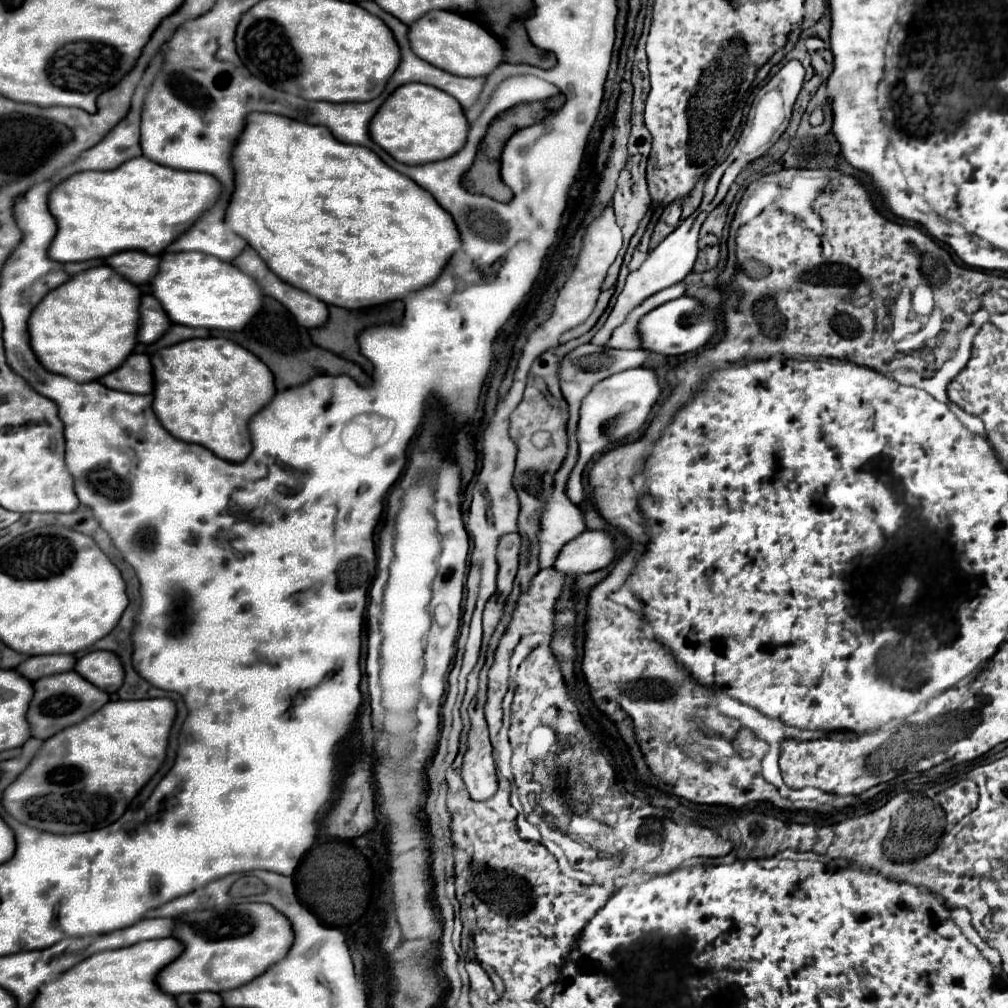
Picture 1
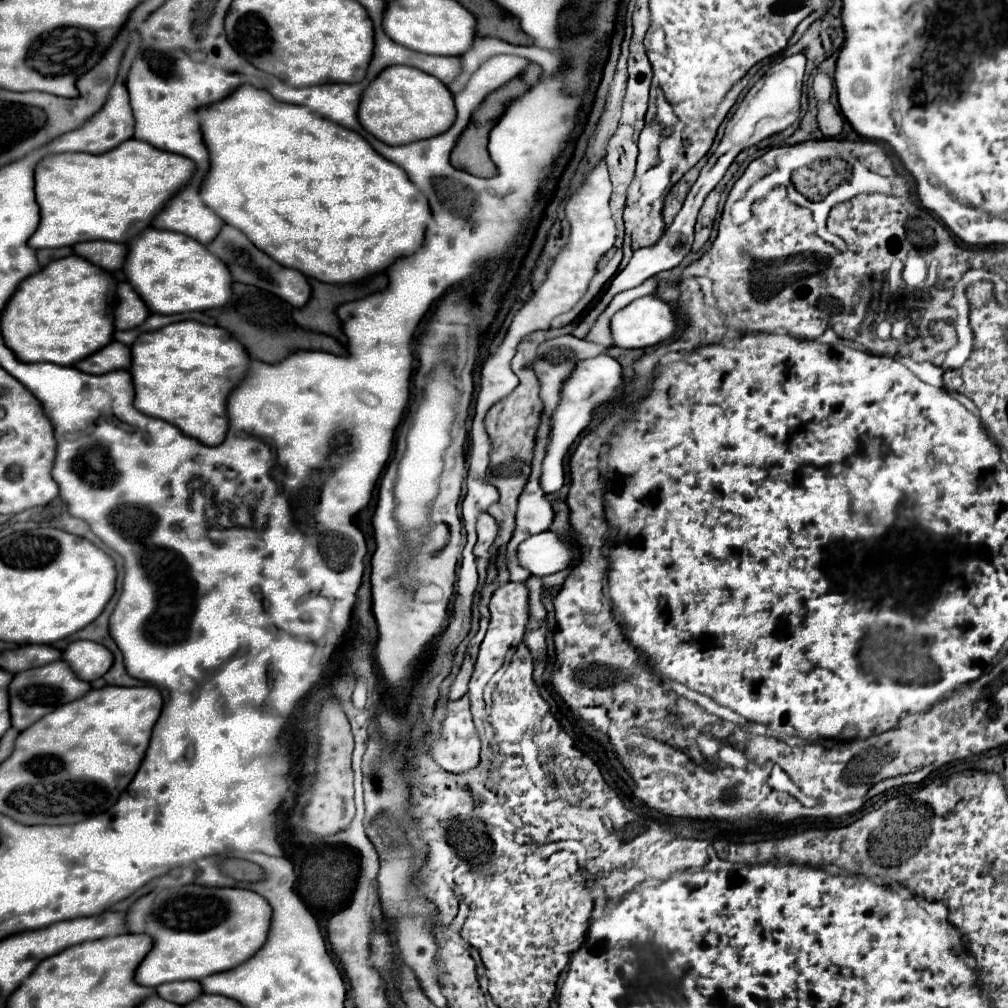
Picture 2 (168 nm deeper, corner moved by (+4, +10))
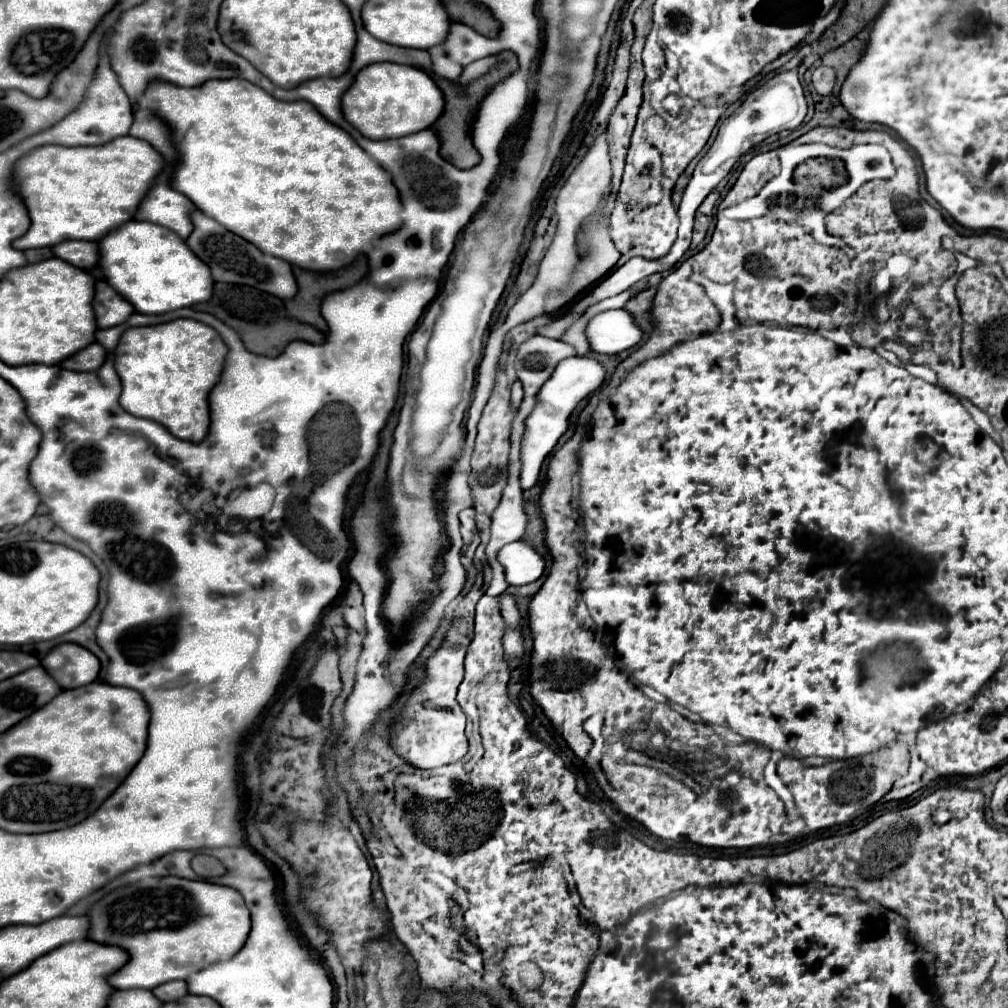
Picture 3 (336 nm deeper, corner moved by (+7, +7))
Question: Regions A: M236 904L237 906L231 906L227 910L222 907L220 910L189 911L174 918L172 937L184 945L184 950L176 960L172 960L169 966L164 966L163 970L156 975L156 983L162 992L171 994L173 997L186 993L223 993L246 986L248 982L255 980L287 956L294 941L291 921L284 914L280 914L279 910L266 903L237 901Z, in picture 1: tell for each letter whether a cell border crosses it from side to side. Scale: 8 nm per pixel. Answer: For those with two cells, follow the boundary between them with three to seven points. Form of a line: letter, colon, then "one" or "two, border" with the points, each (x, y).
A: one

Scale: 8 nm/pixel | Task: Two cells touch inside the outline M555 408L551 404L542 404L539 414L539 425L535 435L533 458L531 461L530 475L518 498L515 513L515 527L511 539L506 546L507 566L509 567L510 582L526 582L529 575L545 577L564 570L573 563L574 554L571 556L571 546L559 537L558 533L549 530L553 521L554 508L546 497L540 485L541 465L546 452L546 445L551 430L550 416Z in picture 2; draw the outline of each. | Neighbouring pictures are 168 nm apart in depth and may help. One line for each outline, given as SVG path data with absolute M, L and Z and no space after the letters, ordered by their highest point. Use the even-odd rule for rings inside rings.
M542 404L542 411L539 414L539 425L535 435L535 445L533 458L531 461L530 475L528 475L527 482L523 487L521 495L518 498L518 504L515 513L515 527L514 532L512 533L511 539L506 546L506 559L507 566L509 567L509 581L510 582L526 582L529 578L529 571L522 568L518 563L517 550L519 544L523 543L523 540L526 540L528 536L539 534L549 530L549 525L553 521L554 517L554 508L550 500L546 497L546 492L544 492L540 485L540 475L541 475L541 465L543 457L546 452L546 445L549 437L549 432L551 430L550 416L555 408L551 408L551 404Z
M546 530L531 535L519 544L518 563L529 571L530 575L545 577L564 570L573 563L569 540L559 537L558 533Z

